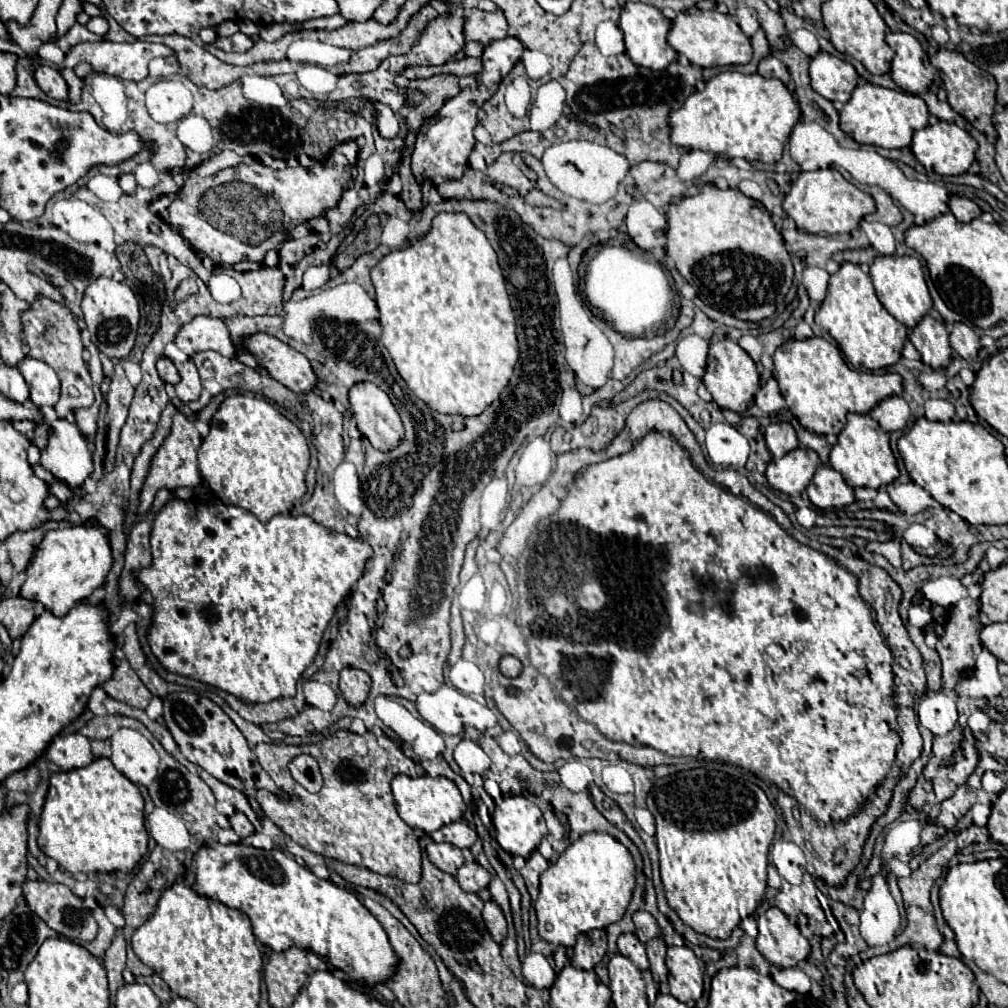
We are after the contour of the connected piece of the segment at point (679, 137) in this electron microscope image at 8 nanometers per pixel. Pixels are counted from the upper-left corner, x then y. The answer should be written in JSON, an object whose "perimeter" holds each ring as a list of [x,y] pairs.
{"perimeter":[[[721,72],[707,80],[701,92],[691,94],[683,108],[673,110],[671,118],[671,142],[689,150],[711,150],[715,154],[725,152],[729,158],[761,160],[775,164],[783,156],[783,146],[801,118],[795,94],[775,78],[763,78],[759,74]]]}

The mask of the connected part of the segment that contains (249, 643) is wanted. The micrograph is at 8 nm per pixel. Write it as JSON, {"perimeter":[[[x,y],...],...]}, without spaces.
{"perimeter":[[[173,496],[159,512],[151,528],[151,564],[147,568],[141,568],[137,574],[137,582],[153,596],[153,616],[151,624],[147,628],[147,644],[151,652],[157,656],[157,660],[163,664],[167,672],[175,672],[181,676],[189,676],[195,680],[201,680],[203,684],[215,686],[219,690],[225,690],[233,694],[235,698],[247,702],[247,704],[265,704],[267,700],[275,698],[291,698],[295,696],[295,684],[305,672],[305,668],[313,662],[319,642],[323,638],[323,632],[329,624],[329,620],[335,614],[335,608],[343,602],[343,598],[349,594],[351,586],[361,578],[365,560],[371,556],[371,546],[361,540],[353,540],[347,534],[331,532],[329,528],[323,528],[321,524],[315,524],[309,516],[291,516],[291,514],[277,514],[267,524],[261,524],[249,510],[239,506],[227,506],[217,500],[197,508],[195,500],[181,500]]]}

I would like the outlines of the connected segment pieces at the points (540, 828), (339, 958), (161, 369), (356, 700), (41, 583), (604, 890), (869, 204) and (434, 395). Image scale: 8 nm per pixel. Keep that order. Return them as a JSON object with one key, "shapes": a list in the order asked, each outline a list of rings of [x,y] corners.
{"shapes":[[[[525,796],[505,798],[493,812],[493,824],[495,824],[495,838],[497,838],[499,846],[513,856],[517,854],[517,856],[527,858],[539,846],[541,838],[547,836],[547,826],[545,826],[541,810]]],[[[207,842],[195,852],[193,864],[195,864],[195,880],[191,886],[201,896],[219,900],[229,908],[245,912],[253,924],[255,936],[261,940],[261,944],[273,948],[275,952],[283,952],[291,946],[305,948],[317,954],[321,960],[345,972],[349,978],[369,988],[385,984],[387,980],[391,980],[391,976],[395,976],[395,964],[399,964],[399,956],[391,952],[391,942],[387,940],[387,932],[383,932],[379,920],[375,920],[375,916],[367,912],[367,908],[357,900],[355,894],[335,886],[329,880],[317,878],[309,868],[299,866],[291,858],[291,854],[275,848],[267,852],[245,844],[223,846],[219,842]]],[[[163,356],[163,358],[157,360],[157,372],[169,384],[177,384],[179,382],[179,372],[177,372],[175,364],[167,356]]],[[[345,668],[339,678],[339,690],[341,690],[341,696],[347,700],[347,704],[363,706],[371,690],[371,678],[363,670]]],[[[61,526],[57,530],[45,532],[45,538],[41,540],[39,548],[35,548],[35,554],[31,558],[31,564],[25,570],[27,580],[19,588],[19,596],[31,602],[41,602],[45,610],[51,610],[55,616],[65,616],[71,608],[75,608],[83,598],[87,598],[95,588],[99,588],[111,570],[111,548],[107,542],[107,530],[101,526]]],[[[587,832],[579,840],[575,840],[549,868],[541,874],[539,884],[539,898],[535,902],[537,922],[539,922],[539,936],[555,946],[573,946],[577,934],[589,930],[605,930],[609,924],[619,922],[633,898],[635,888],[635,862],[631,854],[619,840],[605,832]]],[[[813,170],[799,172],[797,182],[791,186],[791,192],[783,200],[785,214],[795,220],[799,230],[809,234],[845,234],[851,232],[865,214],[875,212],[875,202],[871,194],[859,190],[849,180],[845,180],[837,170]]],[[[439,212],[425,236],[407,248],[391,250],[379,260],[371,270],[371,280],[377,290],[379,322],[383,328],[381,340],[417,398],[435,412],[461,416],[479,416],[499,398],[519,358],[516,318],[495,250],[483,232],[467,220],[467,214]]]]}

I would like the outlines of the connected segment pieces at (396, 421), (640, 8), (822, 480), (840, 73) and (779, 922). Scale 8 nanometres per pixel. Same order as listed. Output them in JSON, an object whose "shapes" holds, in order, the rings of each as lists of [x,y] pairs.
{"shapes":[[[[373,382],[353,384],[349,404],[359,432],[377,450],[393,450],[403,440],[403,422],[391,398]]],[[[627,2],[621,10],[621,18],[619,18],[619,28],[625,34],[625,46],[627,46],[627,56],[643,68],[651,68],[651,70],[663,70],[667,68],[677,52],[667,44],[667,32],[671,30],[673,20],[669,20],[667,16],[663,16],[663,12],[655,6],[643,4],[643,2]]],[[[819,466],[809,488],[807,488],[807,496],[809,500],[821,508],[839,508],[845,504],[851,504],[853,498],[853,488],[845,484],[843,476],[833,470],[831,466]]],[[[819,52],[815,58],[811,58],[809,76],[813,90],[831,102],[843,104],[851,100],[851,92],[859,80],[857,70],[849,62],[827,52]]],[[[769,908],[763,916],[759,916],[757,926],[757,950],[769,964],[777,968],[791,968],[809,956],[809,940],[779,908]]]]}

